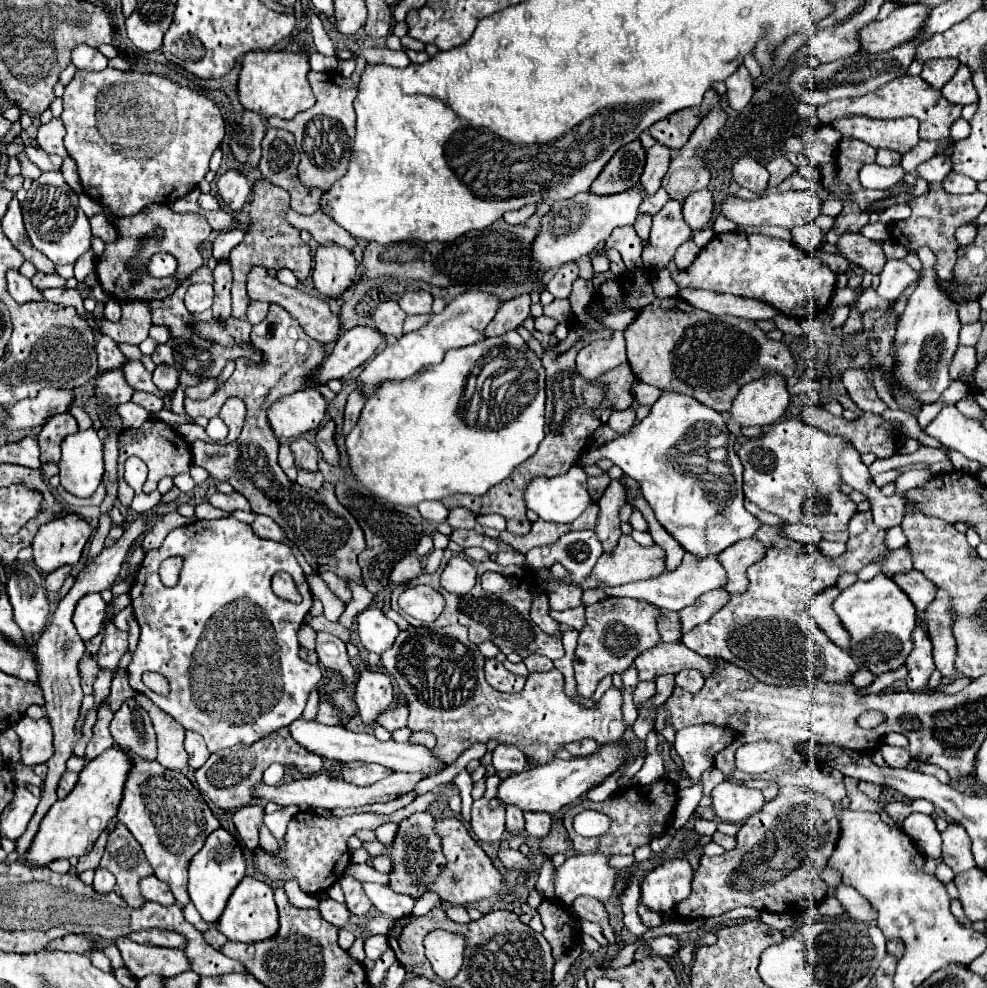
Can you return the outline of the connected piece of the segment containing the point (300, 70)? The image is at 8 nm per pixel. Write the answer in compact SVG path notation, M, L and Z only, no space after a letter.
M251 51L243 55L243 65L237 79L237 95L243 109L259 113L261 117L293 119L297 113L315 105L313 91L307 81L309 55L289 51Z

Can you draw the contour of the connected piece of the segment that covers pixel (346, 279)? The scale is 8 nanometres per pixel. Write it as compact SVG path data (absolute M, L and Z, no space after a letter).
M323 243L315 249L313 283L321 295L327 295L333 299L343 299L343 293L351 287L351 283L355 281L355 275L357 275L357 261L349 249L343 249L341 245L335 245L335 243Z

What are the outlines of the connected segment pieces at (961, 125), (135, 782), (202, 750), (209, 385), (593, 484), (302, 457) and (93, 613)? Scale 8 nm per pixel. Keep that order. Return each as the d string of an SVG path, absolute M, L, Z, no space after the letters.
M963 117L957 119L957 121L951 125L951 137L953 137L955 141L969 137L969 133L971 133L971 125L969 125L969 121L965 121Z
M133 757L133 773L125 783L125 797L119 805L117 819L141 843L155 877L165 881L173 891L177 905L187 905L187 867L191 857L201 849L205 837L219 827L217 817L209 809L201 791L179 771L165 769L157 761Z
M191 729L185 731L185 751L189 753L189 765L193 769L199 769L209 759L209 751L205 747L203 737Z
M209 379L209 381L203 381L203 385L197 385L197 387L189 387L185 389L185 397L193 399L193 401L201 401L201 399L207 399L215 393L215 385L217 385L217 379Z
M605 471L603 475L597 475L597 477L589 477L587 481L589 481L589 493L591 493L593 501L599 501L601 493L603 493L603 491L607 489L607 485L611 483L611 477L609 477L609 473Z
M297 437L295 441L291 441L291 451L295 455L295 465L299 469L305 469L305 471L311 471L315 473L317 471L317 459L319 459L319 451L313 443L309 443L307 439L303 437Z
M87 593L77 601L75 613L73 613L73 625L83 641L93 639L103 625L105 619L105 601L99 593Z

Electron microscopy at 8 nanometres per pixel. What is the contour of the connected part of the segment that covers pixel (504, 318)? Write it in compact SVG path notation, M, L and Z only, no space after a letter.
M527 293L511 299L511 301L505 301L499 307L495 319L487 325L485 337L497 337L497 335L517 329L517 325L521 325L529 317L529 305L531 305L531 299Z

